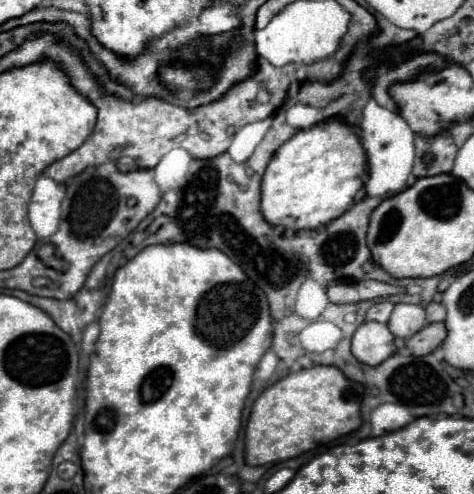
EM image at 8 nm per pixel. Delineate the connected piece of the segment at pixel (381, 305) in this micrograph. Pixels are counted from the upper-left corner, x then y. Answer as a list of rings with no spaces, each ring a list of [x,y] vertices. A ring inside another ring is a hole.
[[[378,302],[374,304],[368,312],[366,312],[366,320],[380,320],[380,322],[386,322],[390,318],[394,310],[394,304],[392,302]]]

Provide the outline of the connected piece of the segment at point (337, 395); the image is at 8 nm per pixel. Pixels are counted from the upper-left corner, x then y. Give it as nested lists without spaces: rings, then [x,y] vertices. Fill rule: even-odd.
[[[312,366],[290,372],[268,386],[252,406],[246,426],[246,460],[252,466],[264,466],[296,458],[320,444],[332,442],[360,428],[360,402],[366,386],[348,380],[338,366]]]

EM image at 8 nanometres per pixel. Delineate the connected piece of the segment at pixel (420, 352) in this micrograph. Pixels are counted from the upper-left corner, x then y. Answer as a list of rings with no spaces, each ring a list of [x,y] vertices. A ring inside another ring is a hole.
[[[432,322],[432,324],[424,326],[420,332],[416,332],[416,336],[412,336],[406,342],[406,346],[412,350],[414,356],[426,356],[444,342],[446,334],[448,334],[448,330],[446,330],[444,322]]]

